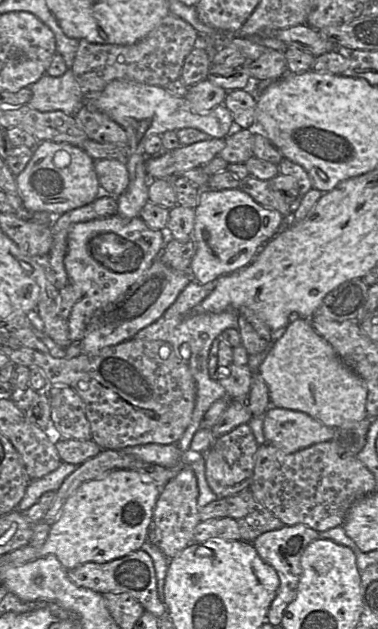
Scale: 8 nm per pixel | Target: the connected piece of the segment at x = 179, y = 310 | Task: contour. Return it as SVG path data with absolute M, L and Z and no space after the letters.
M197 279L191 280L180 292L176 300L165 310L165 312L153 323L141 329L133 339L161 340L171 344L176 355L186 363L192 373L196 384L196 400L189 426L181 439L177 442L182 455L180 462L170 468L179 472L189 466L195 473L199 488L198 507L203 508L209 503L216 501L218 496L210 488L206 477L206 455L190 451L192 439L200 429L200 423L211 405L219 399L229 399L225 388L209 376L208 356L212 342L225 329L235 329L239 332L238 316L230 312L210 313L204 312L191 316L191 310L199 305L215 288L217 279L206 284L200 284Z

